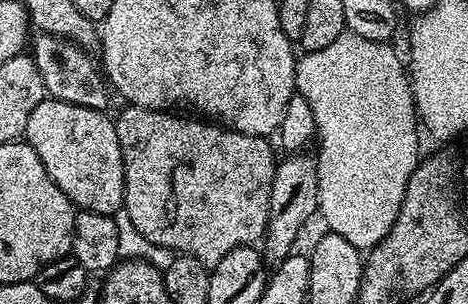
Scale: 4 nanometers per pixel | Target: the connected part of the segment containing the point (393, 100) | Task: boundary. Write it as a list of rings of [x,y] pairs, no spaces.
[[[345,32],[339,35],[339,39],[335,39],[335,43],[331,43],[327,47],[323,47],[323,51],[315,51],[314,53],[302,52],[297,57],[297,66],[295,67],[295,83],[297,84],[296,92],[307,99],[307,103],[311,103],[311,111],[315,111],[315,123],[317,124],[317,137],[319,144],[315,149],[317,159],[317,174],[319,175],[319,217],[325,220],[328,232],[335,235],[343,235],[343,239],[347,239],[347,243],[351,243],[356,249],[368,251],[391,231],[391,227],[395,223],[395,219],[399,215],[399,207],[403,203],[403,195],[407,183],[411,179],[411,175],[415,171],[419,160],[417,154],[417,129],[419,133],[419,118],[417,116],[417,107],[413,104],[413,87],[411,84],[410,74],[407,72],[407,65],[404,60],[402,62],[397,58],[397,53],[393,50],[392,44],[384,41],[372,41],[371,39],[363,39],[359,35],[351,32]]]

